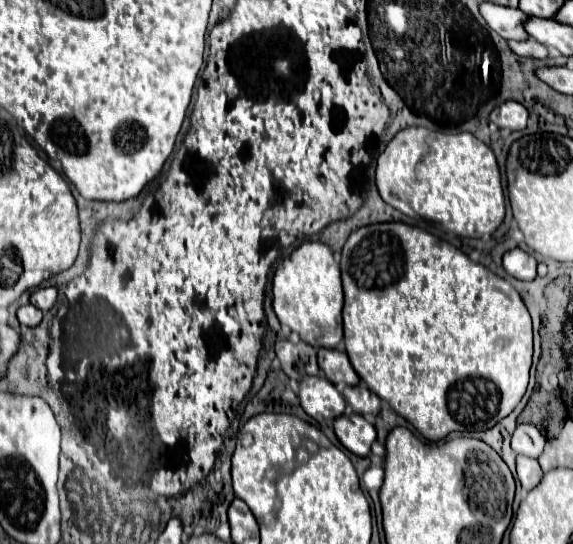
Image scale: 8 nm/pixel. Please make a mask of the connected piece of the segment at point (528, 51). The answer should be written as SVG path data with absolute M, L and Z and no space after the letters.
M525 39L525 41L507 41L509 47L517 53L517 55L523 55L523 57L537 57L537 59L543 59L547 57L547 49L533 41L533 39Z

